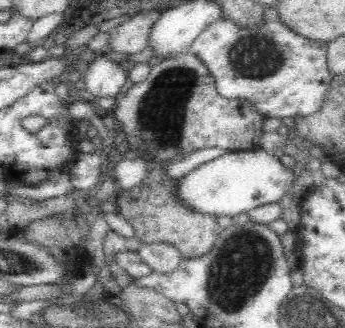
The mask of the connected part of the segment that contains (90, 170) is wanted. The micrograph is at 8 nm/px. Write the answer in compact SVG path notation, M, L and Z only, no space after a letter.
M78 150L76 159L68 166L73 189L94 190L99 180L101 168L99 153L85 153Z

